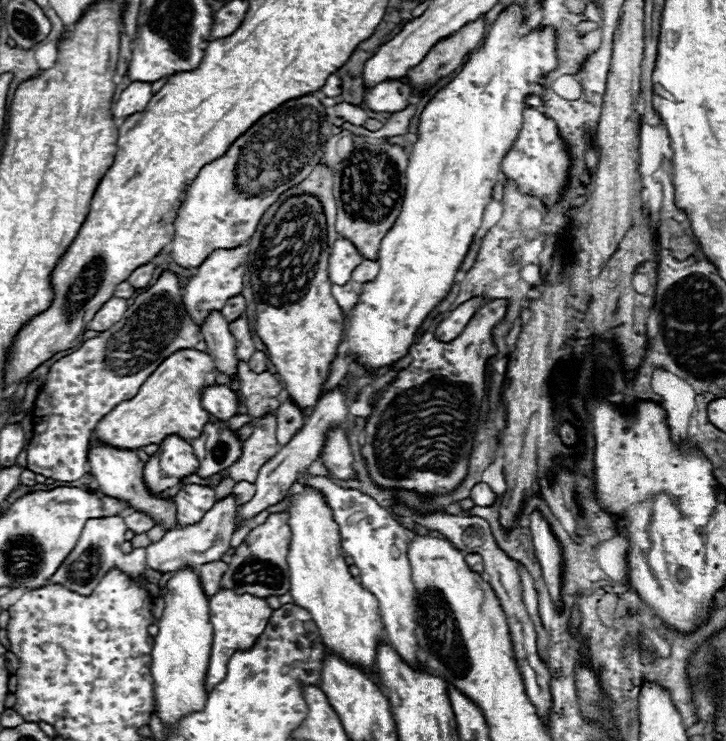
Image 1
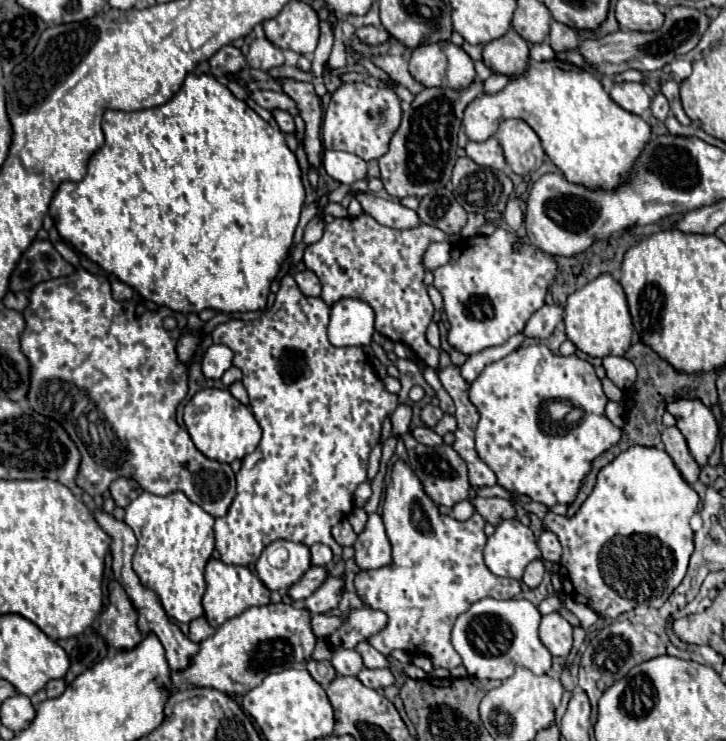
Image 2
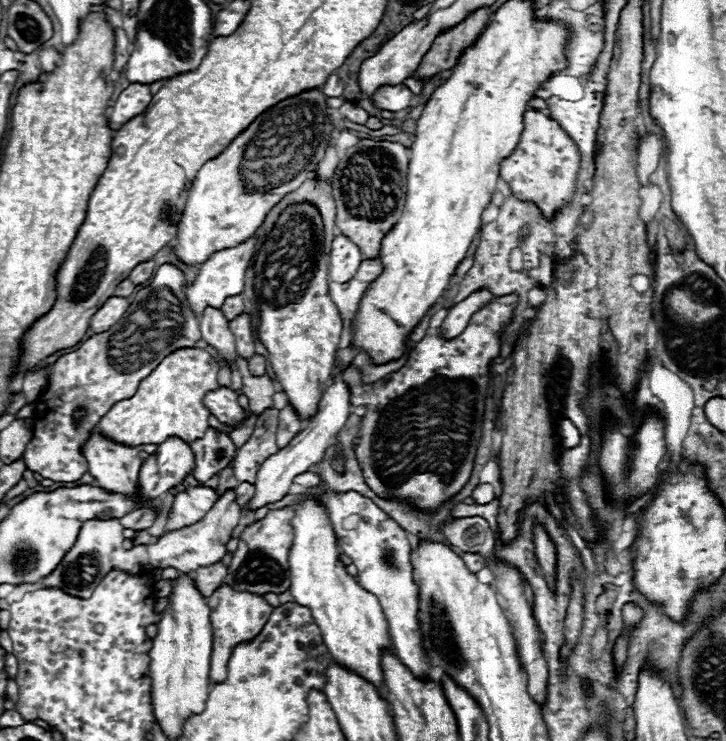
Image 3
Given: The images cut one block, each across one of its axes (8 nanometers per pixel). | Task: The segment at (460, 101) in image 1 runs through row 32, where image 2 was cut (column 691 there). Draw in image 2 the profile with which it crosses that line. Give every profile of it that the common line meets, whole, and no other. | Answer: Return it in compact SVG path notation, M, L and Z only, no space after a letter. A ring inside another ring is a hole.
M632 446L620 452L598 472L594 490L572 518L552 512L544 518L544 526L552 530L562 544L560 580L564 594L590 606L602 618L618 618L636 606L660 608L682 582L690 554L694 552L690 518L698 510L698 500L698 494L682 478L666 450Z

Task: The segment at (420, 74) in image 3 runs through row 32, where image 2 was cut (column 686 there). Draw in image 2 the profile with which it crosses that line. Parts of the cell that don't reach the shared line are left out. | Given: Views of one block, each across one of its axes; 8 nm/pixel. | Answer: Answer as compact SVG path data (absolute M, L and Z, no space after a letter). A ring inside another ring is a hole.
M670 426L670 428L666 428L662 432L662 442L664 442L666 452L672 456L674 464L682 472L684 480L688 484L694 484L698 480L698 476L700 476L700 466L692 458L690 450L688 450L688 444L686 444L686 438L682 436L682 432L676 426Z

